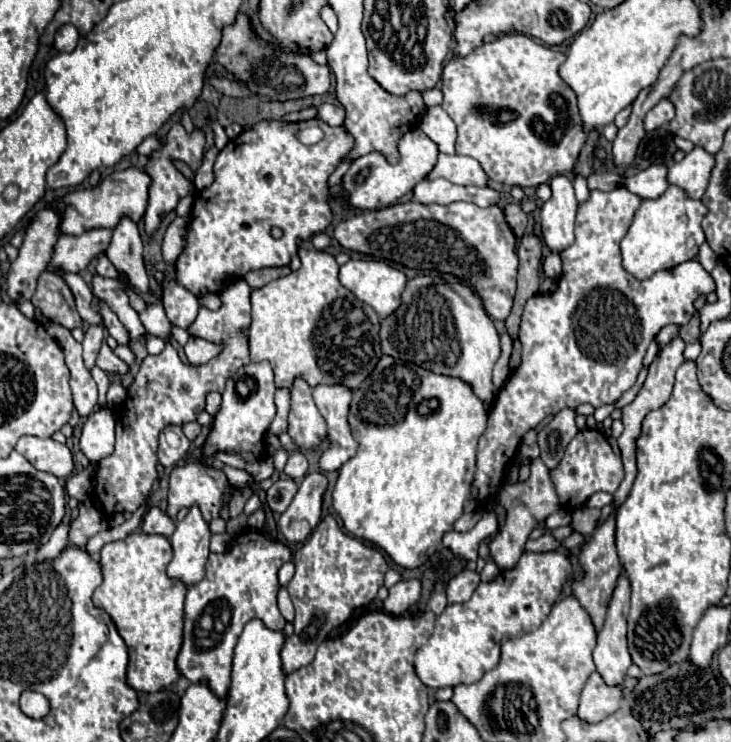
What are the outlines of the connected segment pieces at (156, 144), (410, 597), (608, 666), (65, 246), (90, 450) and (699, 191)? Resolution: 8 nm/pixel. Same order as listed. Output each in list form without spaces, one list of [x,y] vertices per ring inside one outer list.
[[[150,135],[150,137],[146,137],[140,145],[138,145],[138,153],[140,155],[152,155],[154,151],[158,151],[158,149],[162,149],[162,141],[160,141],[160,137],[158,135]]]
[[[418,579],[398,581],[390,589],[388,599],[384,601],[384,611],[390,613],[390,615],[402,615],[418,599],[420,599],[420,581]]]
[[[626,573],[618,577],[612,601],[608,605],[606,623],[598,631],[598,643],[594,647],[596,671],[608,685],[620,685],[626,669],[632,665],[626,645],[626,617],[630,607],[630,579]]]
[[[90,229],[90,233],[82,233],[78,237],[60,235],[48,269],[80,273],[82,269],[88,267],[88,263],[94,257],[106,251],[110,239],[112,239],[112,229]]]
[[[98,409],[84,421],[80,449],[92,463],[114,451],[114,427],[114,413],[110,409]]]
[[[694,147],[680,163],[668,167],[668,183],[682,187],[692,199],[702,199],[710,173],[714,169],[714,155],[702,147]]]

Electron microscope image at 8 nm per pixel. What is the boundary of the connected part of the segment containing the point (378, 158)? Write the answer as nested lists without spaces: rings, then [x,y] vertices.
[[[414,129],[406,133],[400,143],[402,143],[402,161],[396,165],[390,165],[384,159],[384,155],[376,151],[354,159],[348,173],[342,177],[340,201],[352,209],[384,209],[400,201],[404,195],[408,195],[414,189],[414,185],[420,183],[434,167],[438,157],[438,147],[422,129]]]

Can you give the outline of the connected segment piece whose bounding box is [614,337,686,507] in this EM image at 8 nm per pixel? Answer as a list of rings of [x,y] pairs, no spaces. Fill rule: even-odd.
[[[676,337],[674,341],[670,341],[670,345],[664,345],[664,347],[658,351],[658,355],[654,357],[654,361],[650,363],[650,367],[648,367],[648,377],[646,377],[646,381],[644,381],[640,393],[636,395],[636,399],[634,399],[630,405],[626,405],[626,407],[622,409],[624,433],[618,437],[618,447],[620,447],[620,453],[622,453],[622,463],[624,463],[626,477],[624,477],[624,481],[620,483],[618,491],[614,493],[614,505],[616,505],[616,507],[618,507],[620,503],[624,503],[626,495],[630,493],[630,487],[632,487],[632,483],[634,483],[634,477],[636,477],[636,439],[638,439],[638,435],[640,435],[640,423],[642,423],[642,419],[646,417],[646,413],[650,413],[652,409],[662,407],[662,405],[668,401],[668,397],[670,397],[670,393],[672,393],[672,385],[674,385],[674,373],[676,373],[676,369],[684,363],[684,347],[686,347],[686,343],[684,343],[680,337]]]

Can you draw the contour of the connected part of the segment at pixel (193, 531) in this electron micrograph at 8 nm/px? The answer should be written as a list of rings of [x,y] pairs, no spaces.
[[[192,505],[170,543],[174,547],[174,557],[168,565],[168,575],[184,581],[186,585],[194,585],[204,577],[204,563],[210,553],[210,523],[202,517],[198,505]]]

